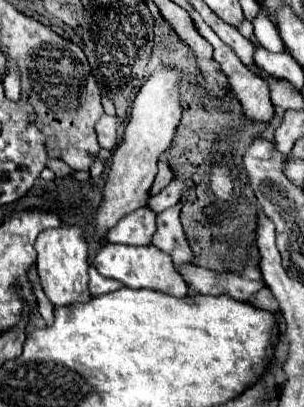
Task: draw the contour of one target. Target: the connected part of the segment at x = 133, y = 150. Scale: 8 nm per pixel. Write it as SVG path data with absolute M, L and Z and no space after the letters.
M159 66L141 86L133 100L133 110L129 124L125 128L123 142L113 150L109 160L109 174L103 188L103 202L95 214L97 236L103 240L105 230L115 226L119 218L141 208L149 200L149 188L157 174L157 162L161 152L169 150L175 130L181 122L183 108L179 104L183 88L183 68L181 66Z

